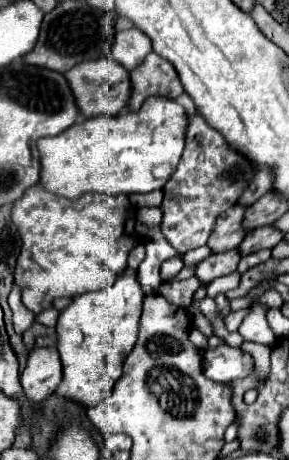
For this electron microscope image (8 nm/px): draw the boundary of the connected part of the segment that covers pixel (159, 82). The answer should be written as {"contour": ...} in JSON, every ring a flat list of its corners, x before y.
{"contour":[[150,53,142,65,130,71,130,83,132,83,132,93,128,101,130,111,138,111,138,107,148,97,176,99,184,93,178,73,174,71,174,65,154,53]]}

